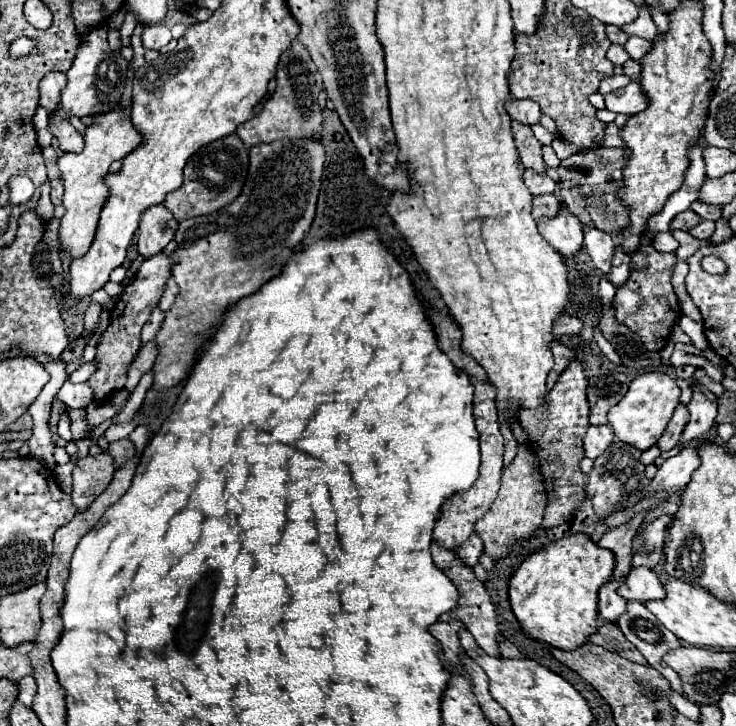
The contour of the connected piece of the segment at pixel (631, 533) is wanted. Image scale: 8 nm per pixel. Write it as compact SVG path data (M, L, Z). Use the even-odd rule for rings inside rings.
M643 513L635 515L627 525L621 525L617 529L607 531L599 541L599 547L609 549L615 555L613 579L621 579L621 577L629 575L629 571L631 571L631 555L633 555L631 543L633 543L633 537L635 537L643 517L645 517Z

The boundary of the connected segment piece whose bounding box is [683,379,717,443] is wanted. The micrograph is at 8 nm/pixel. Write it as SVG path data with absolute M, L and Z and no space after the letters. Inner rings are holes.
M691 379L691 387L693 387L693 399L687 405L691 419L683 431L683 443L705 437L707 431L711 429L711 425L715 423L715 415L717 415L717 403L713 403L711 399L707 399L697 387L695 381Z

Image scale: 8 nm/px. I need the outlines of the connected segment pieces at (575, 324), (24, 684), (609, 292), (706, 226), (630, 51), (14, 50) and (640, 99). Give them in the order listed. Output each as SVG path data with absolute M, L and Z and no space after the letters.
M559 315L557 321L553 323L553 335L555 337L561 337L561 335L567 335L567 333L579 333L583 329L581 321L575 319L575 317L569 317L569 315Z
M29 675L29 677L25 677L23 681L19 681L19 697L17 697L17 699L19 699L27 709L31 709L31 703L33 703L35 691L37 691L35 679Z
M607 279L601 281L601 301L603 301L603 307L609 307L611 305L615 291L617 291L615 285L611 285Z
M701 221L697 227L693 227L689 233L693 235L693 237L697 237L697 239L709 239L711 235L713 235L713 231L715 231L715 225L713 225L713 221Z
M629 37L629 41L627 41L623 47L625 47L625 51L627 51L627 55L629 55L631 59L639 61L639 59L651 49L651 41L641 39L641 37Z
M19 37L19 39L11 45L11 57L27 55L27 53L31 53L31 47L33 47L33 41L31 41L31 39L27 39L27 37Z
M629 83L623 91L605 95L605 109L613 113L625 113L625 115L637 115L647 107L647 99L641 91L639 83Z

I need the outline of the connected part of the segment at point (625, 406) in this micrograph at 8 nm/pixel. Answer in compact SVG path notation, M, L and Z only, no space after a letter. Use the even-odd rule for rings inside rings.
M645 373L645 375L637 377L629 385L627 395L615 407L611 407L611 411L607 415L615 437L627 445L637 447L639 451L647 451L663 435L675 407L679 405L679 395L681 395L679 387L665 373Z

